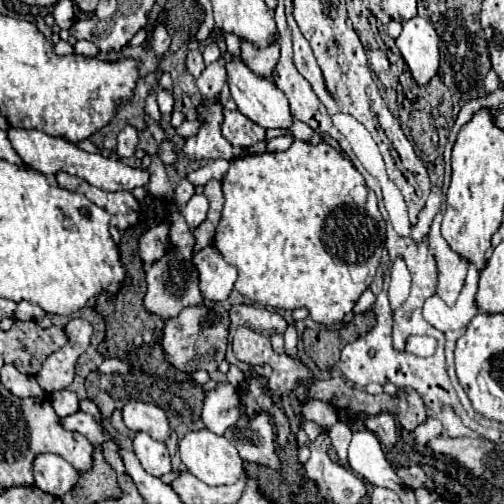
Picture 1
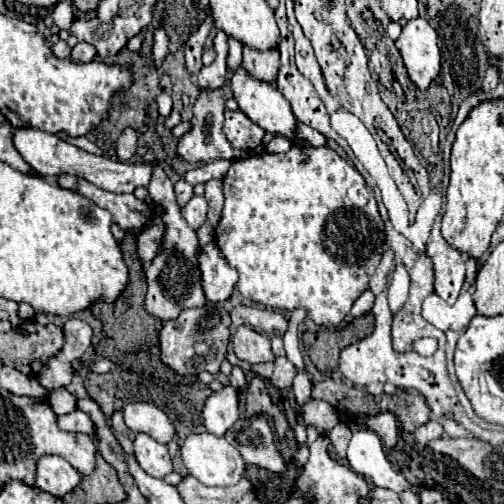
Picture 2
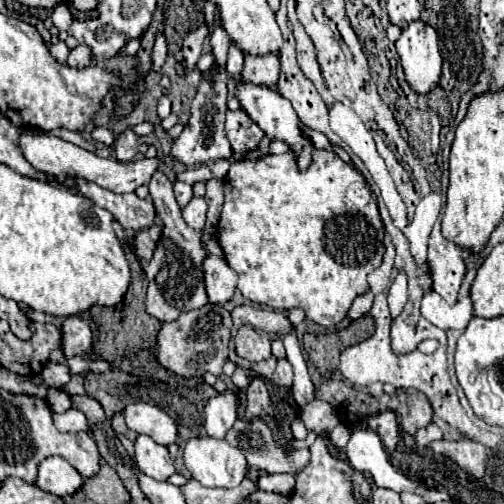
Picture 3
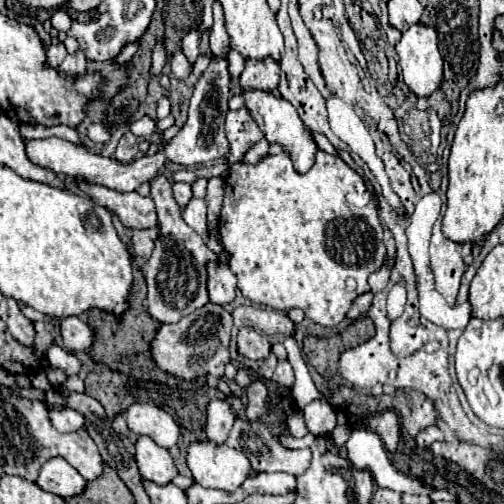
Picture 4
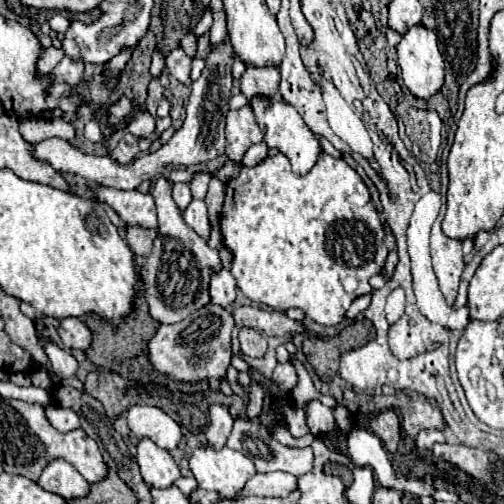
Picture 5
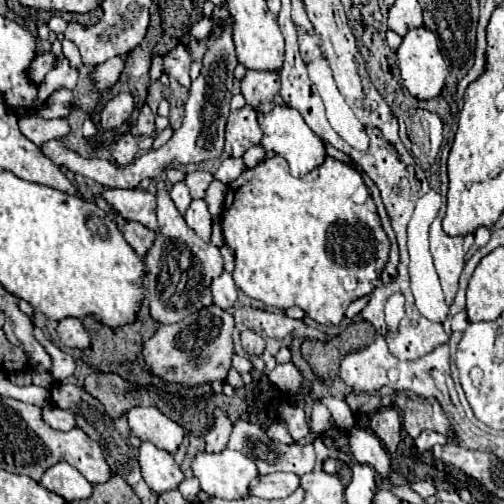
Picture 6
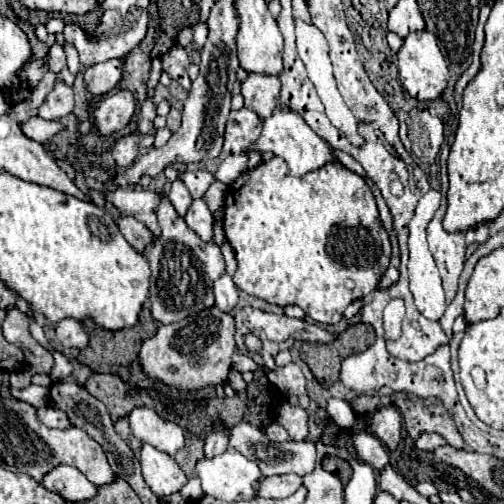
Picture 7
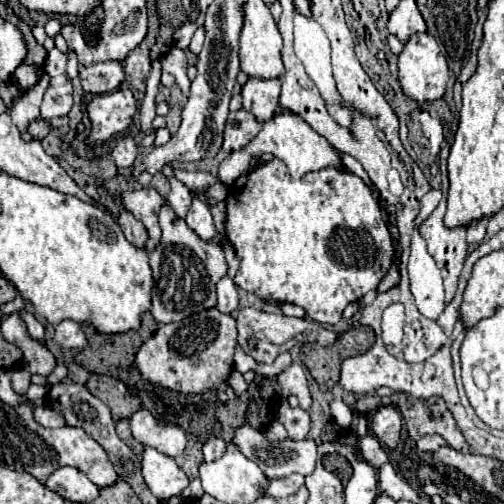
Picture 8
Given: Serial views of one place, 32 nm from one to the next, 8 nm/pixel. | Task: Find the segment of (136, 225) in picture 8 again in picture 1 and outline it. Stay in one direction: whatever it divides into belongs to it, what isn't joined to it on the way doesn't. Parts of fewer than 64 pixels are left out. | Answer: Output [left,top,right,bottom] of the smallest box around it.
[138,224,168,264]

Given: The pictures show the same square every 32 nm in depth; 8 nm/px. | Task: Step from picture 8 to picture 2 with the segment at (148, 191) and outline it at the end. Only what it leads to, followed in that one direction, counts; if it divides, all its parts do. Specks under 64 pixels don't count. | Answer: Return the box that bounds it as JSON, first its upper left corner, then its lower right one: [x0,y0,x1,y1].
[58,176,150,230]

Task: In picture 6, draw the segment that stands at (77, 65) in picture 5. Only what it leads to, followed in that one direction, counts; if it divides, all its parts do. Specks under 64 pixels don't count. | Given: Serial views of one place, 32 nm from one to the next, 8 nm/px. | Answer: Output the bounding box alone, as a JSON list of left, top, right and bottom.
[38,60,78,102]

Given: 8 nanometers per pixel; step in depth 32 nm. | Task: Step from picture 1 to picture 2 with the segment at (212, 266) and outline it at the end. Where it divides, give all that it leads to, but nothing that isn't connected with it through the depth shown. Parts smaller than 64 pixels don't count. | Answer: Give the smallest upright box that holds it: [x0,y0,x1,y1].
[200,242,238,302]

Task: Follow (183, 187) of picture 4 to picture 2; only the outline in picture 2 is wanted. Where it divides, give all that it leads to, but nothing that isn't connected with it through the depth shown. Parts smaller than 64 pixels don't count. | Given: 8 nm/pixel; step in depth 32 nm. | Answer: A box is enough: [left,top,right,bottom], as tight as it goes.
[174,180,194,208]

